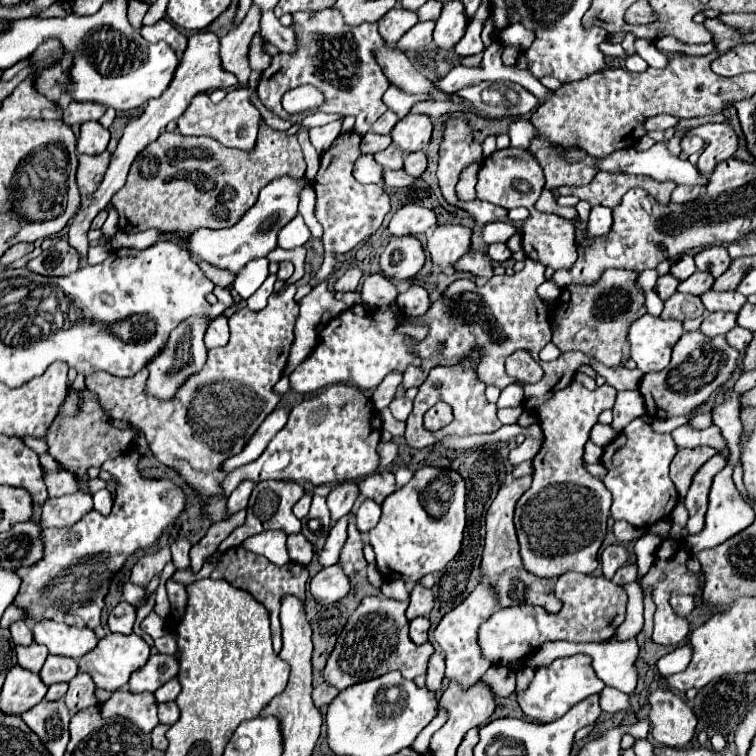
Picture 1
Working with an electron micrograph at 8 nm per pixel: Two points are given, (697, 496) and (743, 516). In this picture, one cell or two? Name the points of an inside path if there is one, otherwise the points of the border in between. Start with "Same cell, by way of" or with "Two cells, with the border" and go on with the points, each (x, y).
Two cells, with the border (688, 535), (699, 534), (699, 532), (703, 531), (708, 510), (708, 495), (713, 478), (725, 468), (728, 464), (728, 459)

